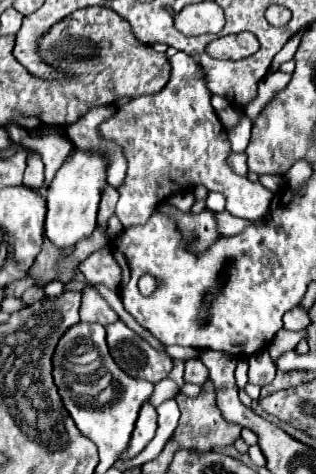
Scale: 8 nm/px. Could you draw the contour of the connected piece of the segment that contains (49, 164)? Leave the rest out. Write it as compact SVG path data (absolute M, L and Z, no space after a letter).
M48 135L48 137L40 137L40 139L26 137L24 145L34 147L42 155L42 161L46 167L46 185L52 183L54 173L60 169L60 161L64 161L68 151L72 149L72 143L66 135Z

